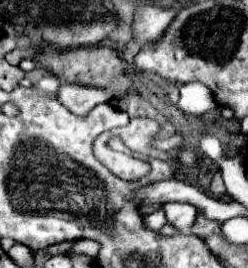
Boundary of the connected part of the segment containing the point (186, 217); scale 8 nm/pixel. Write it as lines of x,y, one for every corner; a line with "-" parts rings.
167,202
163,208
167,222
173,224
179,232
187,232
197,218
197,208
187,202

